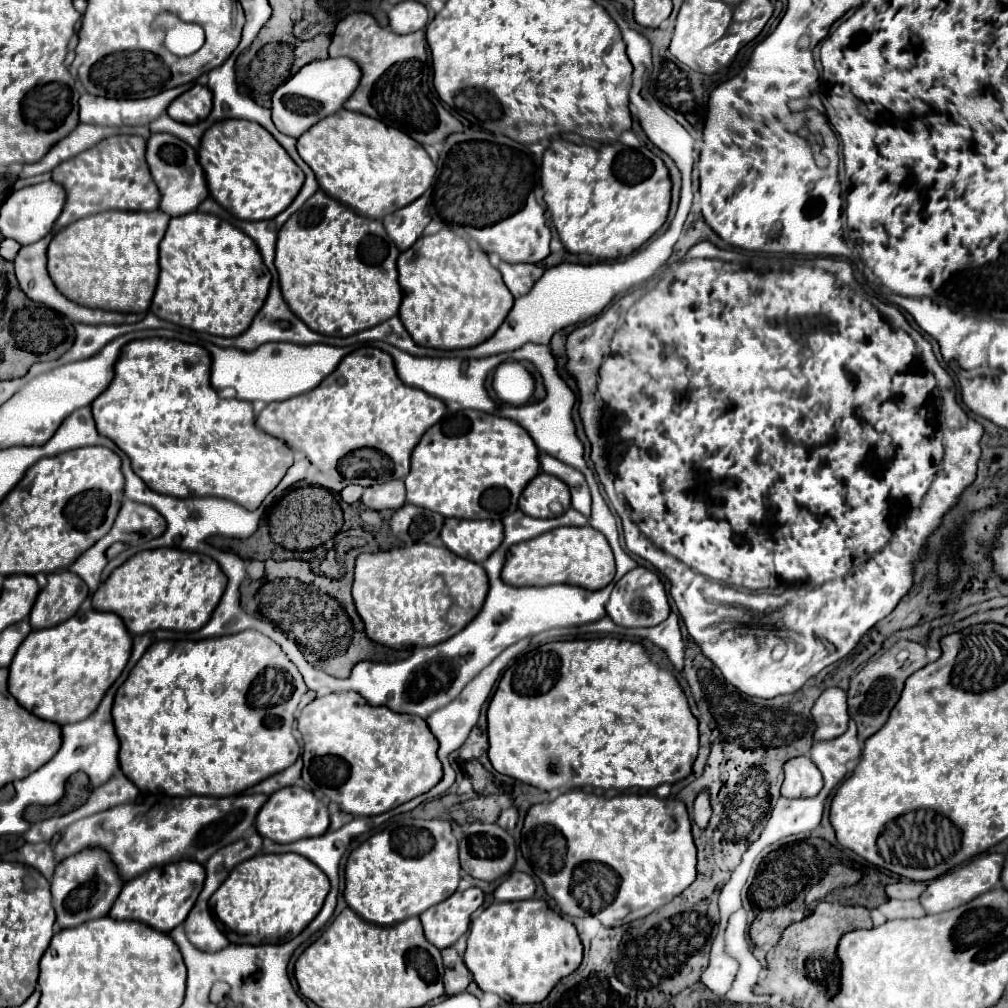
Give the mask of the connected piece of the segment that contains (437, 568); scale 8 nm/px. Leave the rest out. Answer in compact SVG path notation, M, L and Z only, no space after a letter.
M411 545L379 553L361 553L355 563L355 583L353 599L355 607L365 623L367 637L385 647L427 647L447 641L459 633L483 607L489 591L489 579L479 563L463 559L449 551L447 547L435 545Z

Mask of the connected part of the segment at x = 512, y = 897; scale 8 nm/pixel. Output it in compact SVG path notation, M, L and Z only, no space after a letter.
M511 871L493 891L495 901L523 901L533 899L533 895L535 895L535 881L527 873L519 871Z

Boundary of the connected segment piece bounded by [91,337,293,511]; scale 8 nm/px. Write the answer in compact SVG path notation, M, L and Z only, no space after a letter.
M151 337L151 339L137 339L127 343L121 349L121 361L117 361L117 375L113 377L113 383L109 385L109 391L105 391L105 395L99 395L93 401L93 417L97 423L97 431L109 439L115 441L115 445L125 451L131 459L131 467L133 471L145 481L145 485L157 493L165 493L165 495L173 495L173 497L223 497L223 499L231 499L235 503L239 503L241 507L253 511L257 509L263 499L279 485L279 481L285 477L287 469L293 465L293 451L291 447L261 431L255 423L255 413L253 413L253 403L249 401L235 401L235 399L219 399L217 391L211 387L209 383L209 367L211 367L211 355L193 343L183 343L183 341L175 341L175 339L159 339L159 337Z

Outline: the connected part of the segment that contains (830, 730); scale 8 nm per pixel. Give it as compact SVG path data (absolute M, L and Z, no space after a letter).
M829 687L821 693L817 703L813 705L813 719L815 719L815 739L833 739L841 735L847 727L849 715L847 715L847 693L841 687Z

